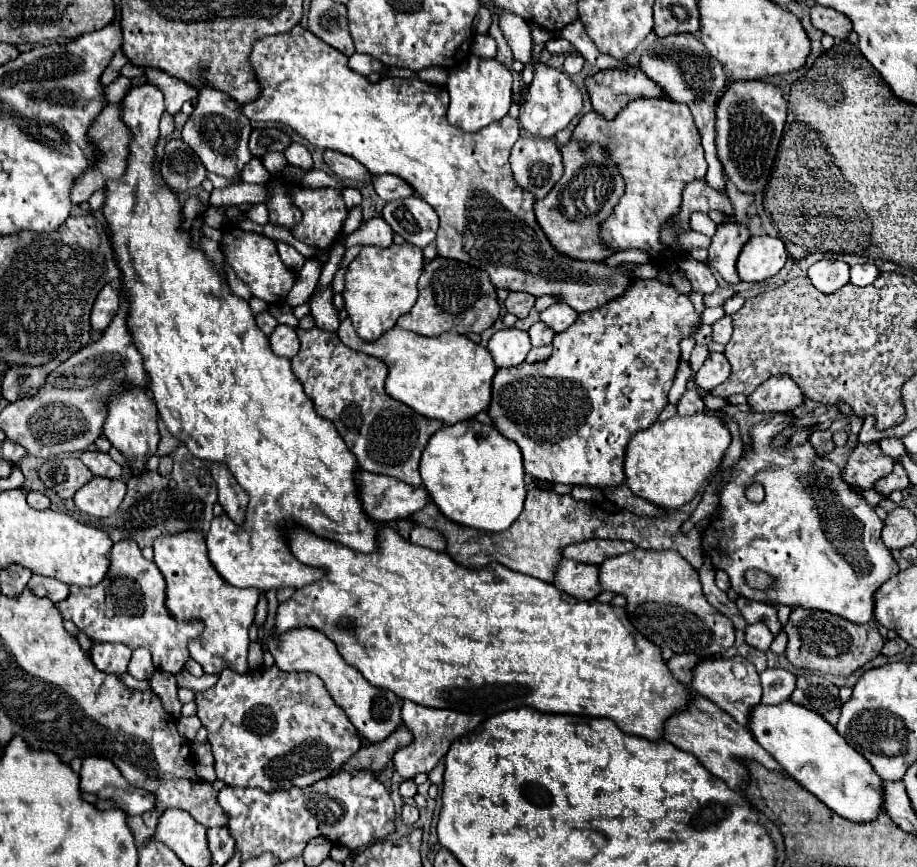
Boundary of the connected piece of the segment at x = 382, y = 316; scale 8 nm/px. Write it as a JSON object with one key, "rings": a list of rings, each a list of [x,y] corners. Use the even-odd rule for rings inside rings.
{"rings":[[[410,242],[392,244],[390,248],[364,246],[360,254],[350,262],[344,278],[344,306],[348,318],[352,320],[356,334],[364,342],[376,342],[390,328],[396,326],[396,320],[406,314],[418,298],[418,276],[422,272],[424,256],[418,246]]]}

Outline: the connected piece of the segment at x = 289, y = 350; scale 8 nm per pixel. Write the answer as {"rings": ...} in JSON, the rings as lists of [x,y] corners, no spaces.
{"rings":[[[276,326],[276,330],[270,334],[270,346],[276,356],[292,358],[300,350],[300,342],[296,336],[296,330],[290,326]]]}

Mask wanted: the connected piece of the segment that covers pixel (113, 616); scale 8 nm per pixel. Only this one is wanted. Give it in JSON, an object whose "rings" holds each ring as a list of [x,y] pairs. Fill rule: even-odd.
{"rings":[[[120,540],[110,552],[112,566],[106,578],[92,588],[70,586],[70,596],[56,604],[64,620],[72,620],[94,642],[122,642],[130,650],[148,648],[152,662],[158,670],[178,674],[188,656],[188,642],[198,638],[204,630],[204,622],[180,622],[168,614],[164,576],[154,562],[148,562],[134,540]]]}

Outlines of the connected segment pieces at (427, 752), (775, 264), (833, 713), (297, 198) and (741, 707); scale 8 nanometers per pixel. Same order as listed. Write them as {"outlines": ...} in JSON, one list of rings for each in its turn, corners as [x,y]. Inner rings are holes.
{"outlines":[[[[408,700],[402,706],[404,706],[402,720],[416,738],[414,744],[410,744],[408,748],[402,748],[394,754],[394,766],[396,766],[398,774],[404,778],[414,778],[420,772],[430,772],[446,756],[450,744],[458,736],[476,730],[478,724],[484,720],[482,714],[464,714],[464,712],[456,712],[456,710],[436,710],[436,708],[426,708],[426,706],[408,702]]],[[[754,236],[750,238],[736,262],[736,270],[742,282],[760,282],[782,270],[786,264],[786,248],[780,238]]],[[[798,676],[796,690],[792,692],[790,700],[794,704],[800,704],[816,714],[820,714],[824,720],[828,720],[832,726],[836,726],[840,718],[840,696],[838,688],[824,676]]],[[[290,184],[292,186],[292,200],[294,204],[302,210],[302,222],[292,230],[294,238],[314,246],[314,248],[330,248],[332,242],[338,238],[342,224],[348,216],[348,210],[344,206],[344,200],[340,196],[338,190],[334,188],[302,188],[298,184]]],[[[736,656],[732,660],[724,660],[724,658],[712,658],[712,660],[704,660],[700,662],[696,668],[694,668],[694,680],[692,680],[692,688],[704,696],[704,698],[710,698],[710,702],[714,702],[716,706],[720,706],[724,712],[728,712],[736,722],[748,726],[750,722],[750,712],[754,706],[760,704],[760,698],[762,698],[762,686],[760,686],[760,678],[758,678],[758,672],[756,668],[746,662],[744,658]],[[734,660],[740,660],[746,664],[746,676],[744,678],[736,678],[734,672],[732,672],[732,664]]]]}

